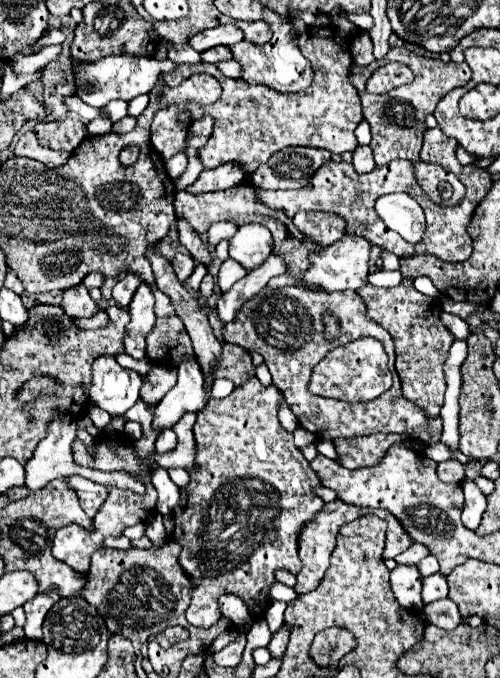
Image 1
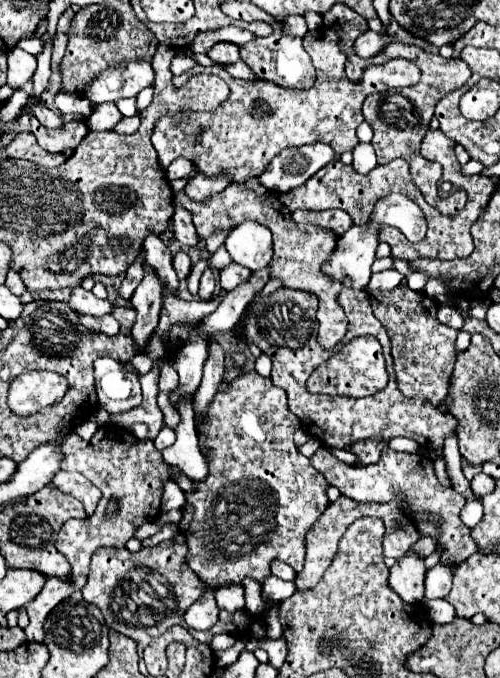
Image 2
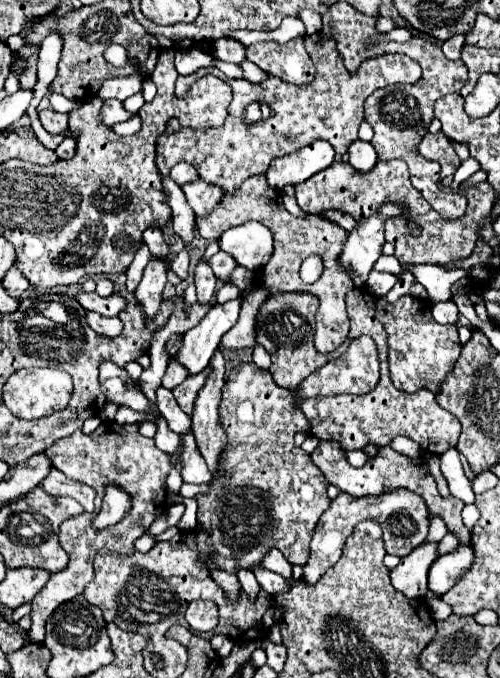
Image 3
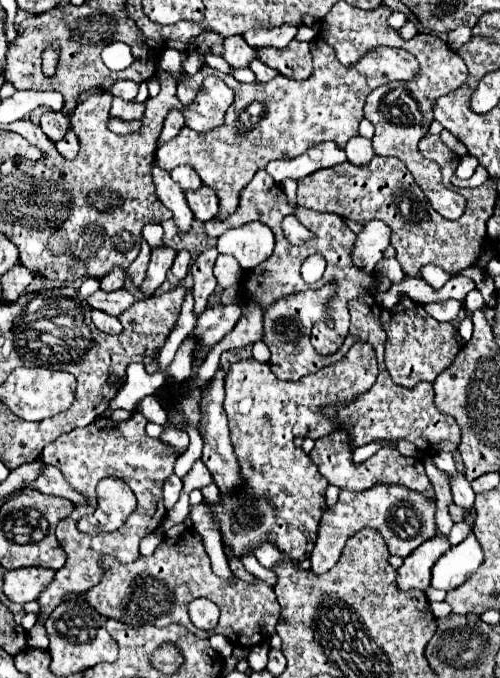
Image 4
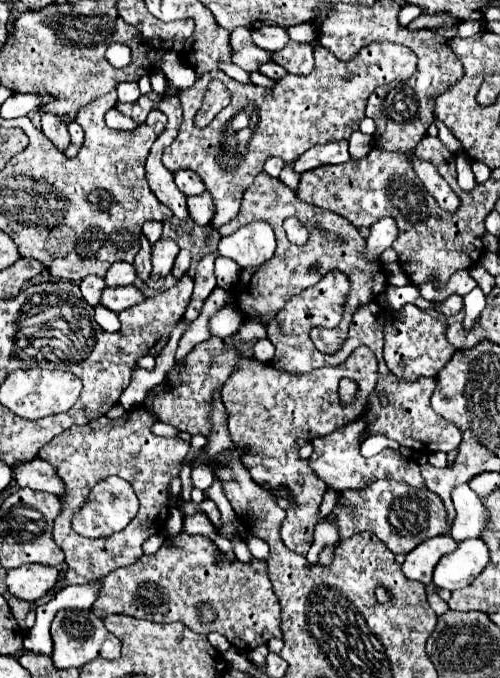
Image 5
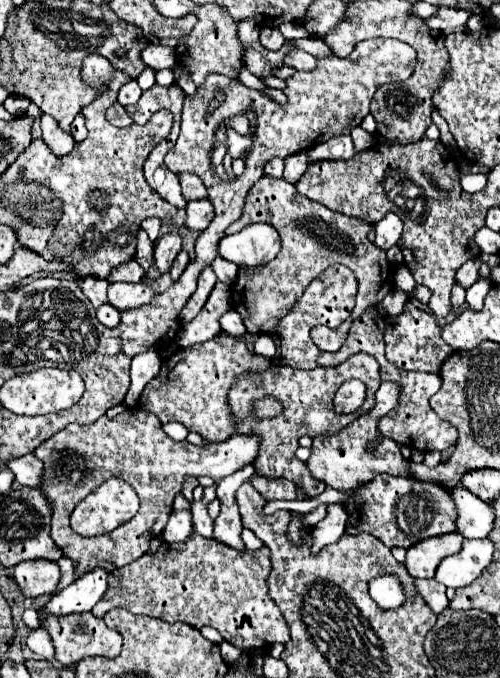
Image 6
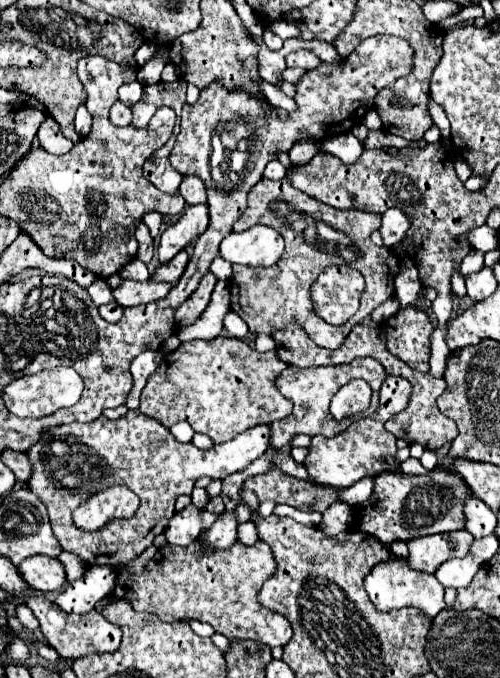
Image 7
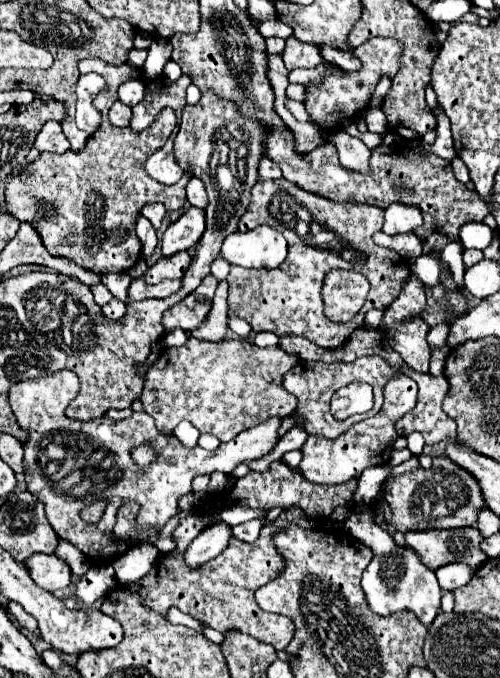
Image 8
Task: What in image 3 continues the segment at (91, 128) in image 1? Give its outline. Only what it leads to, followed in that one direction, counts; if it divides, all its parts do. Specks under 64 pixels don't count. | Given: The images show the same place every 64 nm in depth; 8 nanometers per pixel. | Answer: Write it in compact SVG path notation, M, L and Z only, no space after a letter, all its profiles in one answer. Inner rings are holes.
M106 100L104 102L104 108L100 112L100 118L102 118L102 124L106 124L108 128L114 124L114 122L120 122L120 120L128 120L132 114L124 110L122 102L120 100Z

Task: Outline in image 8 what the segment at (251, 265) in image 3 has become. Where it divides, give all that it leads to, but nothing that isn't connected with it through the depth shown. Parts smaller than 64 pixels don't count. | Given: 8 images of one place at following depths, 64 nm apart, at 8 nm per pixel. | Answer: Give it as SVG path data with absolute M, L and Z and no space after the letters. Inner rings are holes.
M256 226L254 230L244 232L244 234L234 232L226 236L222 244L222 258L230 264L244 266L244 268L278 268L284 262L286 254L288 254L288 244L284 236L270 226Z

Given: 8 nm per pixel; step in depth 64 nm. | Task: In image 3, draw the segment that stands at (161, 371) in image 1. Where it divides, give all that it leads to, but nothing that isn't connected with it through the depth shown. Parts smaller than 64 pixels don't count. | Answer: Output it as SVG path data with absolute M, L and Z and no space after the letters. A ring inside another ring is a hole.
M170 362L168 364L168 368L166 368L166 374L164 374L164 378L162 378L162 386L164 388L168 388L168 390L172 390L172 388L176 388L178 384L182 384L184 380L186 380L186 370L178 364L178 362Z

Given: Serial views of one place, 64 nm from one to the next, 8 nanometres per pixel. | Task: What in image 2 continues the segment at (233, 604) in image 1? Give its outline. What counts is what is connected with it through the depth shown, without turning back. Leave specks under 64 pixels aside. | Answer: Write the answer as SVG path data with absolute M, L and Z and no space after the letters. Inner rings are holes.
M230 584L230 586L224 586L216 592L216 602L218 602L218 608L220 610L226 610L226 612L240 612L244 610L244 588L238 586L238 584Z

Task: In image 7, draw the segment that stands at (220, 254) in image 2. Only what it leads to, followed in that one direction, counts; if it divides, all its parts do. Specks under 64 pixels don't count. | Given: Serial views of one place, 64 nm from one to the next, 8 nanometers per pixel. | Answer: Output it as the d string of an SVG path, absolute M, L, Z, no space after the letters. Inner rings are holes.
M218 256L218 258L214 258L214 262L212 262L212 266L210 266L210 272L212 272L218 280L230 280L230 276L232 276L232 264L226 262L222 256Z

